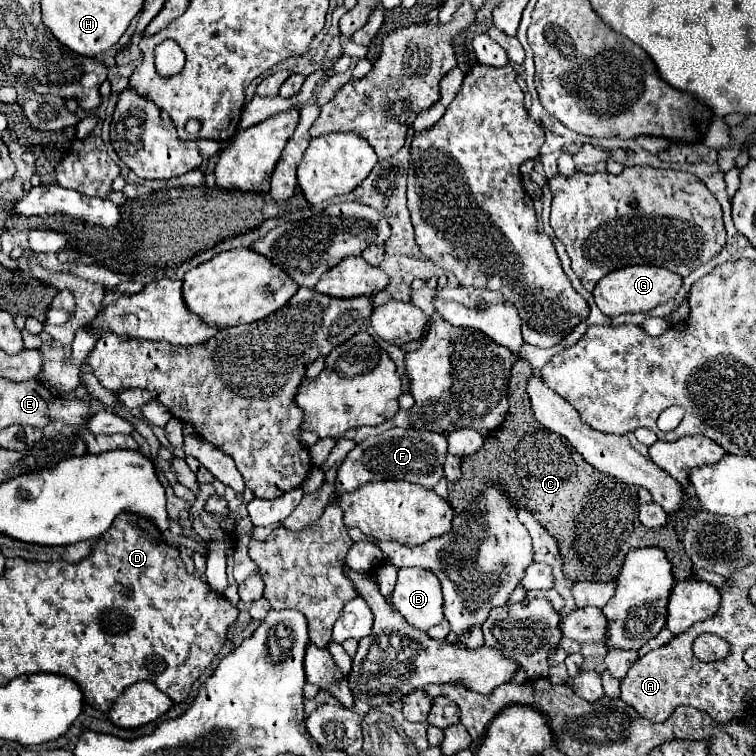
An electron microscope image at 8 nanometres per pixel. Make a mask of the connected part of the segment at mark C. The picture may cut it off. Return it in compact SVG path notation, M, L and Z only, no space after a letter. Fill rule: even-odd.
M524 359L512 365L508 387L510 417L488 435L480 451L462 459L462 479L448 483L448 501L456 513L468 509L472 497L484 487L482 483L498 479L512 493L510 497L516 499L516 505L522 509L528 507L528 511L532 511L532 515L556 537L564 557L564 573L572 583L616 579L626 553L638 547L664 549L672 563L674 579L690 579L692 561L684 553L678 535L672 529L648 529L640 523L638 489L610 475L600 475L600 471L590 467L564 437L548 431L534 419L526 395L526 383L532 373L534 371Z

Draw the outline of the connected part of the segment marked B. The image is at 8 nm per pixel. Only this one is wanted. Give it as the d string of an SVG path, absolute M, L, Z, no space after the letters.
M404 567L398 571L398 581L388 601L412 627L424 631L444 619L440 581L420 567Z

